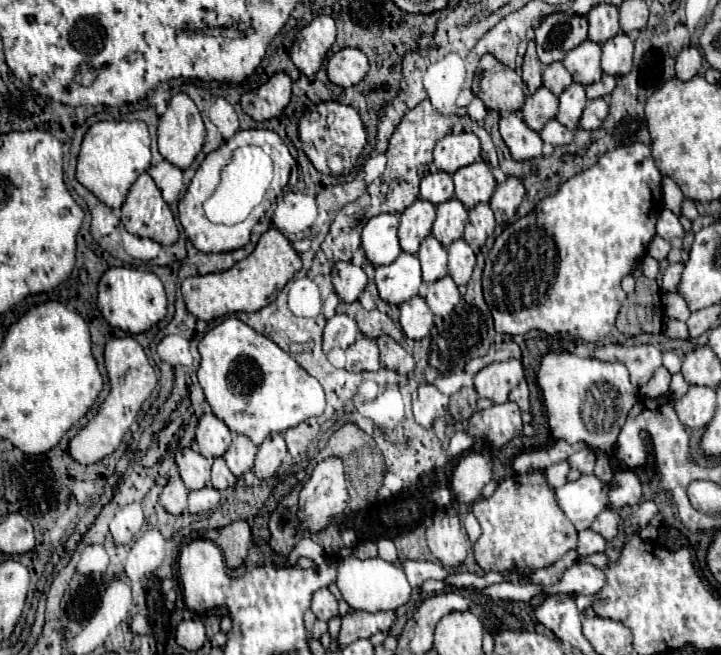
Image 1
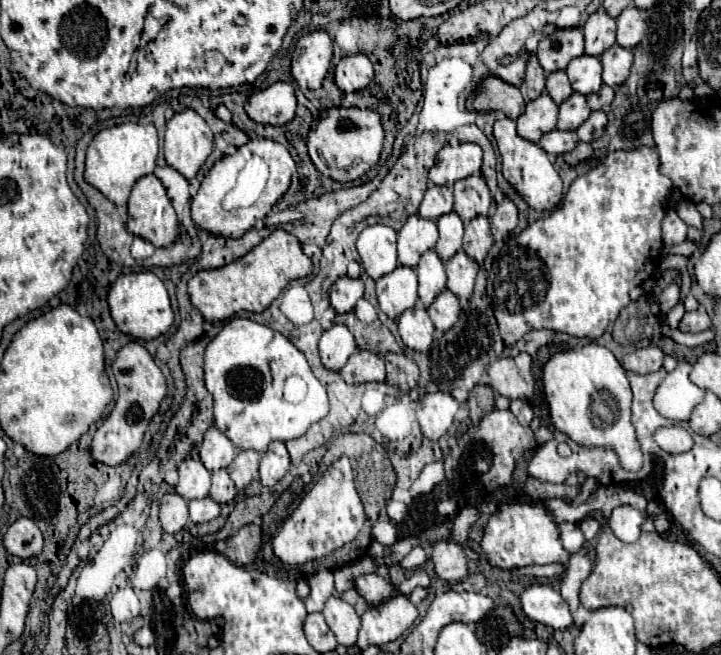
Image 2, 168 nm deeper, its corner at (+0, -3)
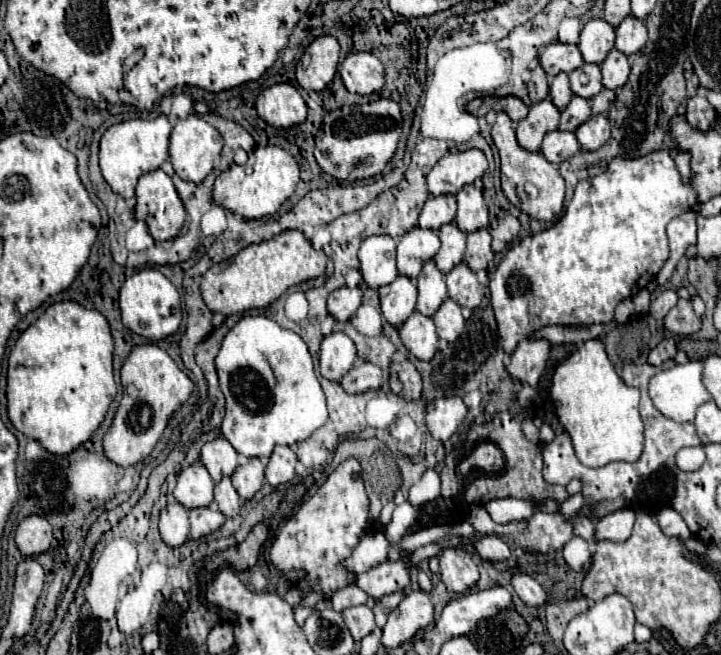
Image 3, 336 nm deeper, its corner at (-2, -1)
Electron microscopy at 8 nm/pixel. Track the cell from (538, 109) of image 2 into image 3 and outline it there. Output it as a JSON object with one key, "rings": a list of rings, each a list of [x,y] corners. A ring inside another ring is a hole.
{"rings":[[[550,99],[534,103],[530,107],[528,117],[518,121],[518,125],[516,125],[518,143],[524,149],[538,151],[540,145],[542,145],[544,135],[558,129],[558,121],[560,121],[560,111]]]}

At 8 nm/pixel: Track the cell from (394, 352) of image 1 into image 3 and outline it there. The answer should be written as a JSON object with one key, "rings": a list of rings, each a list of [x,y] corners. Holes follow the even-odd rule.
{"rings":[[[404,359],[404,361],[394,361],[390,365],[390,389],[404,397],[404,399],[420,399],[422,391],[422,379],[416,367]]]}

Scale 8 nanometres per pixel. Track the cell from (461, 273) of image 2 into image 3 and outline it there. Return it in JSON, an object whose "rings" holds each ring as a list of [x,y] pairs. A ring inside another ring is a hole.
{"rings":[[[462,261],[456,265],[450,273],[446,273],[446,283],[448,283],[448,295],[454,299],[458,305],[476,309],[482,301],[482,285],[476,277],[476,273]]]}

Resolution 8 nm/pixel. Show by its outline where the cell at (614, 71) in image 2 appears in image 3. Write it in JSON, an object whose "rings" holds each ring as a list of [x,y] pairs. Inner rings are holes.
{"rings":[[[612,49],[608,53],[608,57],[602,61],[600,65],[602,69],[602,85],[606,89],[618,89],[628,81],[630,75],[630,63],[628,57],[624,53],[620,53],[618,49]]]}

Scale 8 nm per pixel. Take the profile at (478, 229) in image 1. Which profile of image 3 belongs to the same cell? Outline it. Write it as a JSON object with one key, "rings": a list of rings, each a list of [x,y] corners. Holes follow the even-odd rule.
{"rings":[[[478,229],[468,233],[468,247],[464,255],[466,265],[472,271],[480,271],[480,269],[486,269],[488,263],[492,263],[492,259],[494,259],[494,251],[490,247],[488,229]]]}

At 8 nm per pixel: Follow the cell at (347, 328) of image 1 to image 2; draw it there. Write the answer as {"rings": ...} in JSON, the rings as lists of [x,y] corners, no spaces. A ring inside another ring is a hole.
{"rings":[[[332,325],[328,331],[322,333],[320,359],[322,365],[330,371],[340,371],[356,349],[356,341],[344,325]]]}

